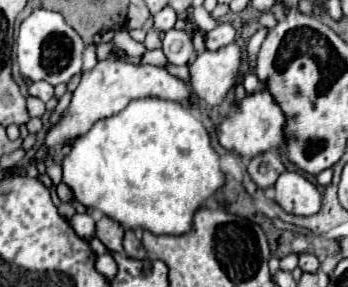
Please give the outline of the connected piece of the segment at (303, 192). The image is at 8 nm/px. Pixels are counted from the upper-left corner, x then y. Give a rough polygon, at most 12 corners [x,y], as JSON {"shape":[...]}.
{"shape":[[282,172],[274,202],[296,216],[320,210],[318,188],[300,172]]}

